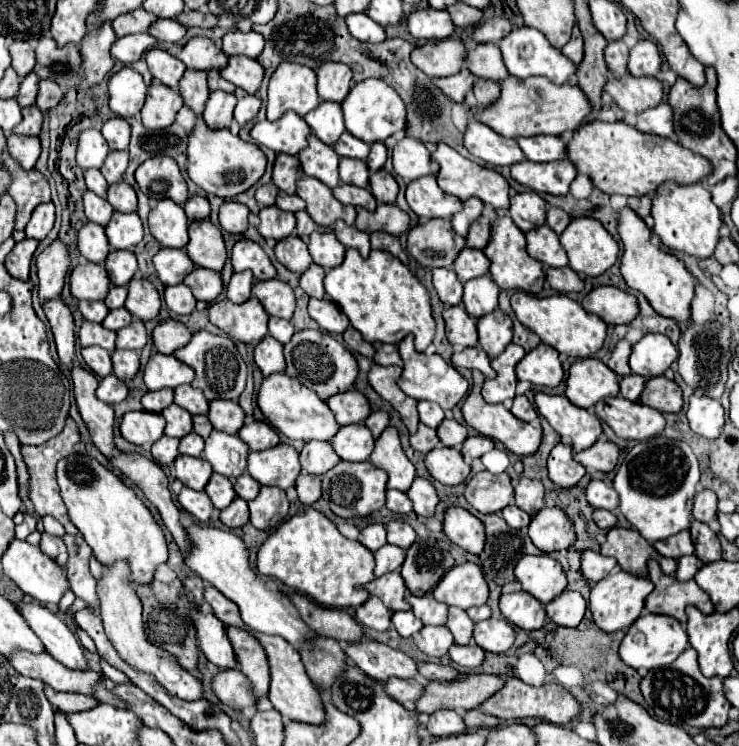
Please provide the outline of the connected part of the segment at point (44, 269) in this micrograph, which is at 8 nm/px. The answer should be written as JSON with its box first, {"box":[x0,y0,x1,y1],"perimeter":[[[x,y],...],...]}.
{"box":[36,239,70,301],"perimeter":[[[54,239],[36,259],[36,267],[38,267],[38,277],[40,277],[40,301],[46,299],[54,299],[62,293],[64,287],[64,279],[70,267],[70,255],[68,255],[68,247],[60,241]]]}

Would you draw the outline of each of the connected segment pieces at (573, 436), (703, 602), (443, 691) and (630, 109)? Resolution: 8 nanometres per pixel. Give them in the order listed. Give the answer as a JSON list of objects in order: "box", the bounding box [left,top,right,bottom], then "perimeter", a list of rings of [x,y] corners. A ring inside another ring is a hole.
[{"box":[534,393,602,451],"perimeter":[[[538,393],[534,397],[538,411],[554,427],[560,441],[572,446],[574,451],[592,447],[602,435],[600,419],[586,409],[572,405],[564,395],[546,395]]]},{"box":[646,561,714,625],"perimeter":[[[648,561],[650,581],[654,583],[654,591],[646,599],[646,609],[650,613],[662,613],[678,619],[682,625],[686,623],[686,605],[696,605],[704,615],[714,613],[714,605],[710,597],[696,585],[696,581],[680,583],[672,575],[664,575],[658,561]]]},{"box":[416,673,504,715],"perimeter":[[[472,673],[454,681],[432,681],[416,701],[416,709],[428,715],[438,709],[470,711],[490,699],[500,687],[504,687],[504,679],[500,675],[486,673]]]},{"box":[604,75,664,115],"perimeter":[[[610,75],[604,91],[610,93],[616,105],[628,115],[640,115],[642,111],[656,107],[664,97],[662,83],[654,77],[626,75],[622,79],[614,79]]]}]

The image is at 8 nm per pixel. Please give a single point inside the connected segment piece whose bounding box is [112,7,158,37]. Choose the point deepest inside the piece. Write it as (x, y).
(138, 21)

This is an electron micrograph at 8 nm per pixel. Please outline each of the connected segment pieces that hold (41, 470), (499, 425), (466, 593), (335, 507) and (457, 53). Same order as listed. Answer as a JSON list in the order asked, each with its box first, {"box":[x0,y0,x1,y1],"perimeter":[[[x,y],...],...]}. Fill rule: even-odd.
[{"box":[22,417,80,533],"perimeter":[[[72,417],[66,419],[66,425],[64,425],[64,431],[60,435],[56,435],[54,439],[42,443],[42,445],[22,445],[22,457],[24,457],[24,463],[28,467],[28,473],[30,473],[30,501],[34,503],[34,511],[38,517],[44,517],[44,515],[52,515],[54,519],[58,519],[66,533],[78,533],[78,529],[74,527],[74,523],[68,519],[68,511],[66,511],[66,505],[60,497],[60,487],[56,483],[56,463],[68,455],[72,455],[76,451],[76,445],[80,443],[80,433],[78,433],[78,427],[76,427],[76,421]]]},{"box":[462,371,542,455],"perimeter":[[[472,371],[472,389],[470,389],[470,393],[468,393],[468,397],[466,397],[464,405],[462,405],[462,415],[464,415],[466,423],[472,425],[480,435],[490,437],[490,439],[498,439],[508,451],[512,451],[516,455],[532,455],[540,445],[542,429],[538,425],[516,419],[504,405],[486,403],[482,399],[482,395],[480,395],[482,383],[484,383],[484,375],[480,371]]]},{"box":[434,563,488,609],"perimeter":[[[462,563],[452,567],[448,575],[434,589],[434,597],[446,605],[454,605],[460,609],[480,607],[488,599],[486,579],[476,563]]]},{"box":[322,461,388,519],"perimeter":[[[340,461],[334,469],[330,469],[322,477],[322,497],[332,509],[332,513],[336,513],[338,517],[344,517],[344,519],[368,517],[372,511],[378,511],[384,507],[386,481],[388,481],[388,475],[382,469],[374,467],[370,461],[364,461],[364,463]]]},{"box":[412,39,466,77],"perimeter":[[[458,39],[428,41],[422,47],[416,47],[412,53],[412,63],[424,71],[428,77],[446,77],[456,75],[462,69],[466,57],[466,47]]]}]

